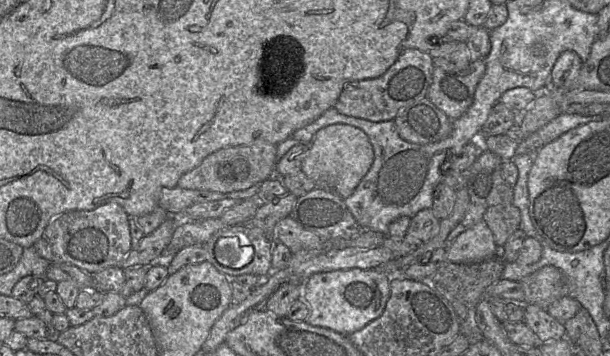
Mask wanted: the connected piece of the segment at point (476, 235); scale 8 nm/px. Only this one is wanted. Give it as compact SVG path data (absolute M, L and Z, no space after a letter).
M485 220L467 228L447 245L447 260L457 264L478 263L496 257L496 243Z

